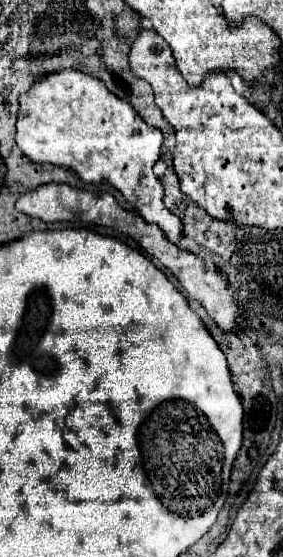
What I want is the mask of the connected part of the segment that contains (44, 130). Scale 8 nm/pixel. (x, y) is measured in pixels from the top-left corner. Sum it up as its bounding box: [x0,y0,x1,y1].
[16,70,184,244]

